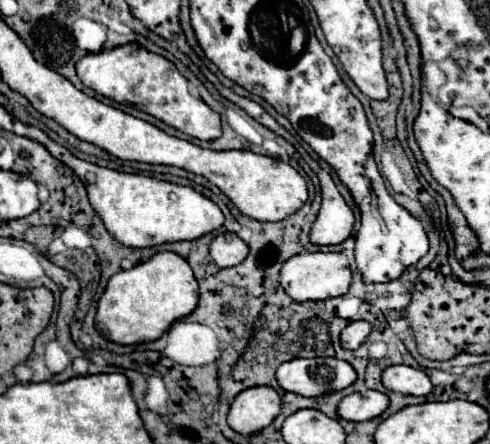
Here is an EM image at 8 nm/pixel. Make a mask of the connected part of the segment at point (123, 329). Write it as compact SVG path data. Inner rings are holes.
M162 251L146 263L118 271L110 277L106 291L98 301L96 329L110 341L122 345L146 343L158 339L176 319L194 311L198 303L198 281L186 259L174 251Z

